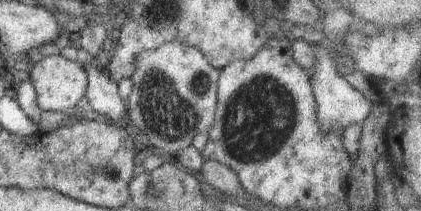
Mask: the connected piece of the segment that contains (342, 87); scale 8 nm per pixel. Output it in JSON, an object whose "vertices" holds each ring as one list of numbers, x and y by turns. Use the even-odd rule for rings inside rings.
{"vertices":[[327,41,313,47,317,63,315,63,315,71,313,71,310,81,317,102,317,119,321,125,321,131,329,131,333,127,341,127,345,130,353,123,363,125,367,116,373,111,372,102,339,74,333,57,327,51]]}

